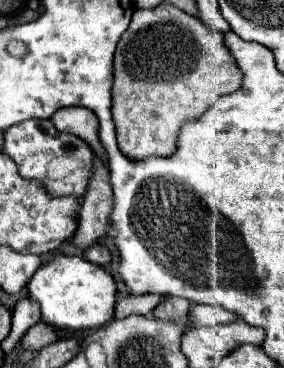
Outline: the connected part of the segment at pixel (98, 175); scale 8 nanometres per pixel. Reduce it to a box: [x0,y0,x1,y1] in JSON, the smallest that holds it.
[74,153,112,249]

